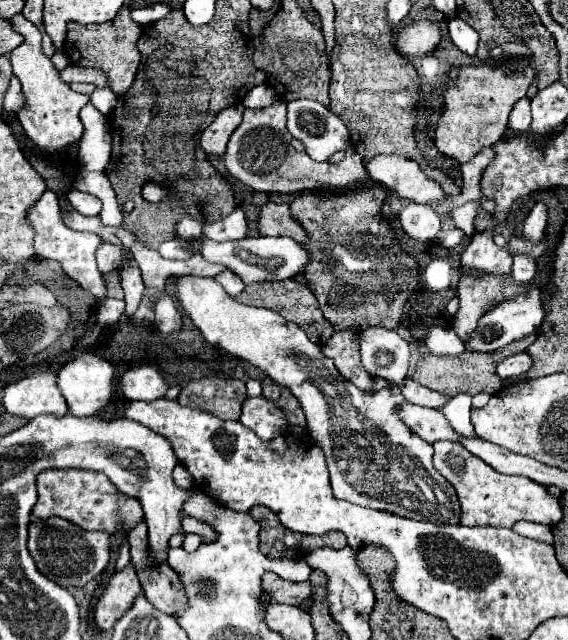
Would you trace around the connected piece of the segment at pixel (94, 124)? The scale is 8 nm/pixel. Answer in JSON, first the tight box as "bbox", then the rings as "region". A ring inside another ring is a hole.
{"bbox":[78,104,110,170],"region":[[[86,104],[80,110],[84,134],[78,142],[78,162],[82,170],[104,170],[110,162],[110,132],[108,122],[94,104]]]}

